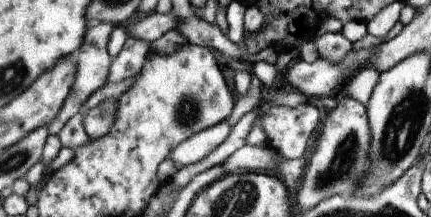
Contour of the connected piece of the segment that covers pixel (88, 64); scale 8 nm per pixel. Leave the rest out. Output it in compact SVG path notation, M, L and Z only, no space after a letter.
M90 23L88 25L88 31L84 35L84 43L78 47L78 51L74 53L74 61L76 61L76 67L78 67L78 73L76 73L76 79L72 83L72 89L58 113L58 117L48 125L50 129L50 135L58 135L60 129L66 125L66 121L78 113L82 113L84 109L84 103L86 99L100 87L104 87L108 83L108 75L110 75L110 65L112 65L112 57L108 55L106 51L106 43L108 43L108 37L112 33L112 23Z

